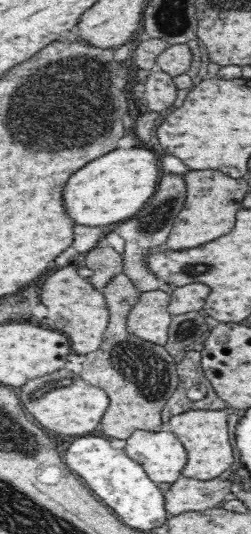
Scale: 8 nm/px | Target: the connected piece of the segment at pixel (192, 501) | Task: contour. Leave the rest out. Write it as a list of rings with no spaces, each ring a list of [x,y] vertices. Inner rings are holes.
[[[181,477],[165,491],[164,507],[169,517],[191,511],[201,512],[219,507],[223,501],[232,498],[234,489],[233,482],[219,477],[209,481]]]

